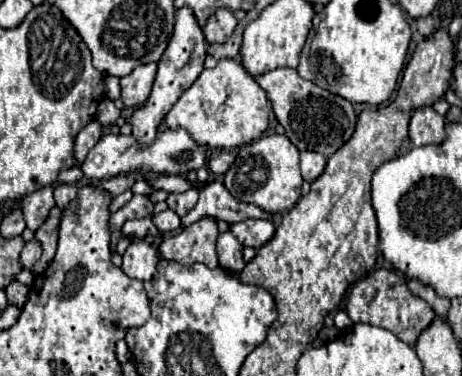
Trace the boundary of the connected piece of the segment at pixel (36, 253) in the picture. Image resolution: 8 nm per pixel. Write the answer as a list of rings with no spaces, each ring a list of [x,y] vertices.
[[[36,240],[26,242],[26,246],[24,246],[22,254],[20,254],[20,264],[22,264],[22,268],[24,268],[24,270],[32,270],[32,266],[38,262],[40,256],[42,256],[40,244],[38,244]]]

